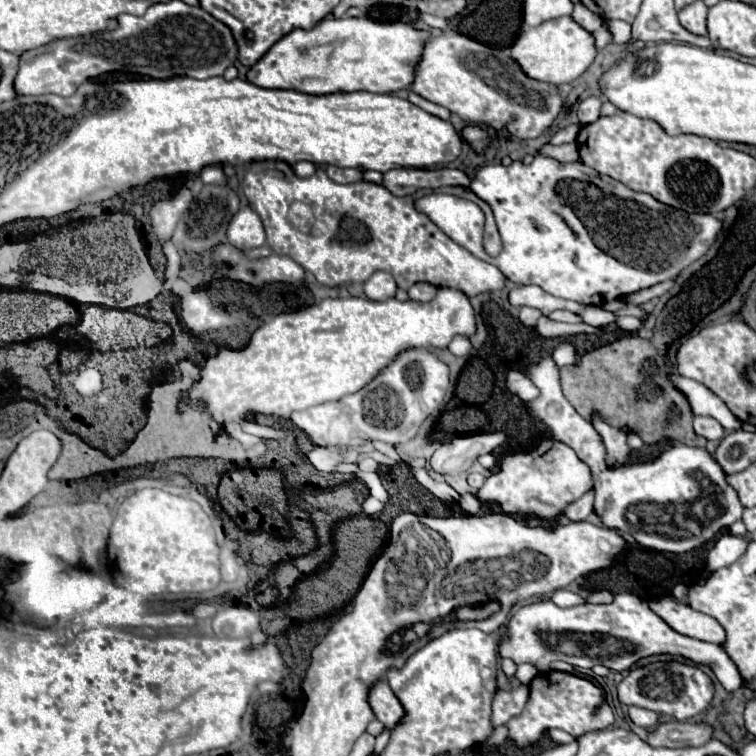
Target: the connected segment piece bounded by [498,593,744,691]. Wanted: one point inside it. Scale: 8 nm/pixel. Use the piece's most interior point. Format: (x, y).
(617, 635)

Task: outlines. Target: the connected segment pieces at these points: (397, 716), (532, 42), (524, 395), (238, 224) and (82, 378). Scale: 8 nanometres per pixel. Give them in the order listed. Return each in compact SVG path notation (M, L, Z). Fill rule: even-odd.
M378 681L372 687L370 705L372 705L376 719L382 721L390 729L394 729L398 725L398 721L402 721L402 717L404 717L402 703L398 701L398 697L394 695L394 691L390 689L390 685L386 681Z
M566 15L554 21L544 21L534 29L524 29L512 47L512 57L520 63L528 77L552 85L562 85L572 83L592 65L596 57L596 41L590 31Z
M508 371L506 387L510 393L518 395L522 401L532 401L538 397L538 389L520 371Z
M242 207L228 225L228 241L236 249L262 247L266 241L266 233L258 213L250 207Z
M84 369L78 373L76 381L74 381L74 389L78 391L78 395L82 397L90 397L102 391L102 373L96 369Z

